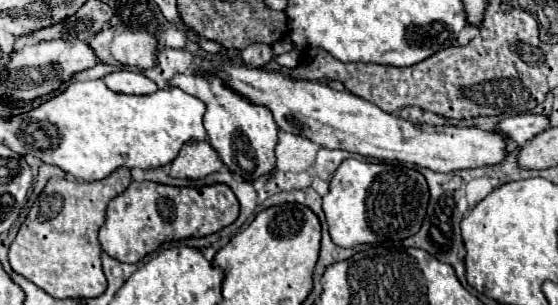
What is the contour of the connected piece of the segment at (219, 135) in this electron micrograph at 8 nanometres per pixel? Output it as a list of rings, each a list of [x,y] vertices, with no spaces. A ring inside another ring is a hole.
[[[175,75],[169,85],[179,87],[195,97],[199,97],[207,105],[207,113],[203,117],[207,137],[211,147],[217,151],[219,159],[225,167],[235,175],[235,179],[255,181],[261,175],[271,175],[275,171],[275,145],[277,145],[277,123],[269,109],[259,107],[227,89],[221,79],[215,75]]]

